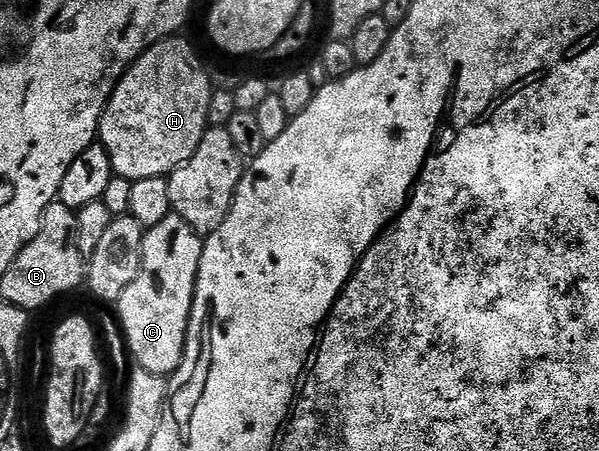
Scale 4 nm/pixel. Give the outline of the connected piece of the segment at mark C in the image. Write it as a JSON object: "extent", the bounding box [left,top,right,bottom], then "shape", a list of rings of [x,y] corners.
{"extent":[121,214,203,376],"shape":[[[169,214],[162,224],[144,231],[140,271],[134,284],[122,292],[121,302],[122,324],[128,326],[130,348],[136,350],[137,363],[149,367],[150,372],[171,376],[180,367],[203,251],[201,235],[177,214]]]}

